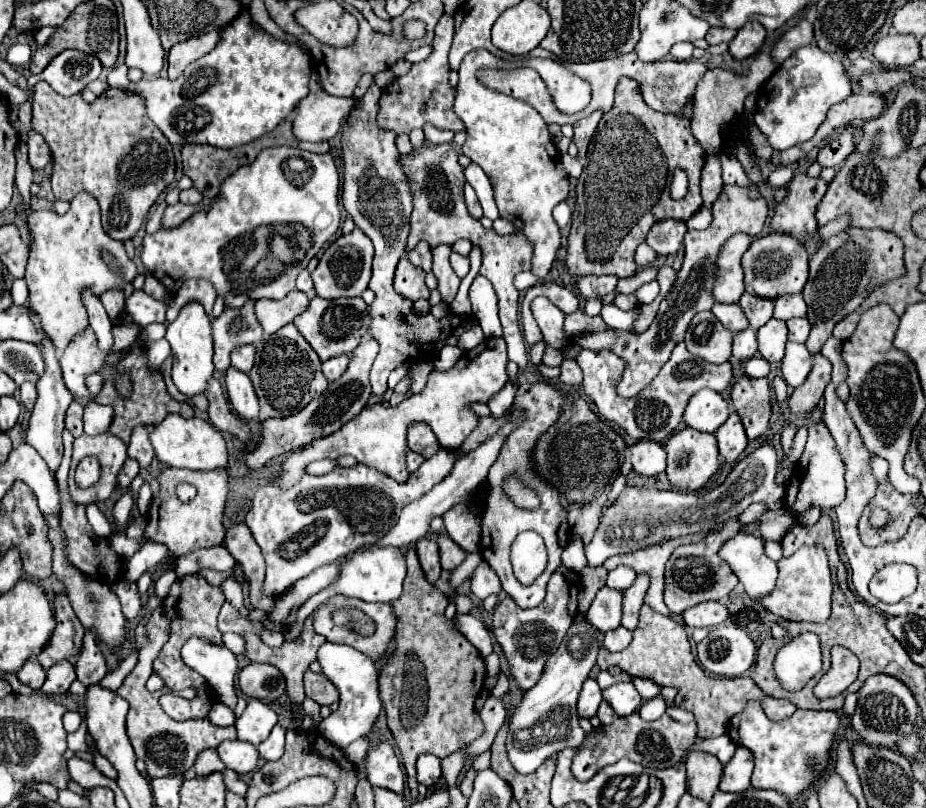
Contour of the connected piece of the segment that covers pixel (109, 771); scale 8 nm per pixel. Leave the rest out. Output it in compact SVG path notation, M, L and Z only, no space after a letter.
M91 748L93 750L93 764L105 774L105 776L109 776L111 780L117 780L117 770L111 766L111 762L107 760L107 758L103 758L95 748Z

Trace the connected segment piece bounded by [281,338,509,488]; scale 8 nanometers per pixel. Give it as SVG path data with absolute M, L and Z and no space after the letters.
M485 338L477 348L465 352L457 364L449 372L433 370L429 374L427 386L409 398L405 398L397 406L383 406L373 404L361 410L359 416L349 420L343 428L333 432L331 436L325 436L321 440L315 440L313 444L295 450L285 462L281 472L281 484L289 488L289 484L295 484L303 474L305 466L313 460L321 458L337 458L343 454L351 454L357 458L357 462L369 464L389 476L393 476L397 482L405 482L409 478L409 468L405 462L407 454L407 428L413 422L425 422L431 426L439 444L447 450L457 450L465 438L477 428L479 416L469 410L471 404L483 402L487 404L491 396L503 390L503 386L509 380L507 374L507 344L503 338Z

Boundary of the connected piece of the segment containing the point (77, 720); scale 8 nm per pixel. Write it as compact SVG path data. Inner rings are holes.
M68 711L63 717L63 725L65 730L68 733L76 732L79 729L82 720L83 717L78 712Z

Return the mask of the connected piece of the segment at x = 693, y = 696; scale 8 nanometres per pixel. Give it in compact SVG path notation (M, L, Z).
M643 604L643 608L641 608L639 626L635 628L633 642L617 654L611 654L605 648L601 648L597 664L601 670L607 670L611 664L619 664L621 670L627 672L629 676L649 678L659 686L675 686L677 688L675 705L681 706L685 710L691 710L695 714L695 720L699 726L699 738L721 736L727 730L729 720L735 714L739 714L745 708L745 704L751 700L759 702L763 712L771 720L789 718L797 710L797 706L793 702L783 700L783 698L773 698L773 696L767 696L765 692L761 692L759 686L749 676L725 678L725 680L723 678L711 678L695 662L695 656L691 652L691 644L689 644L685 628L681 624L677 624L671 616L663 616L663 614L653 612L647 604Z

